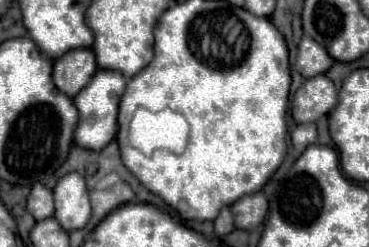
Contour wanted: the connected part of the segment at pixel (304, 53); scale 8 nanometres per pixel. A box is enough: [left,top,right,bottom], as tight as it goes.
[297,36,333,78]

